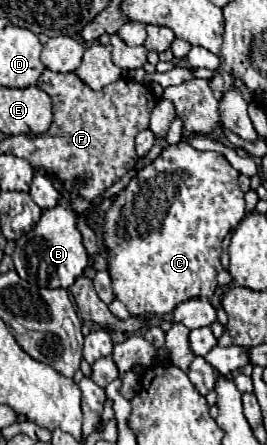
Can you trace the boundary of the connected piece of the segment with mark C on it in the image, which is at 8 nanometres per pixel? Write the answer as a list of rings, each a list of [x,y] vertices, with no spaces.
[[[178,143],[178,145],[168,145],[160,155],[158,159],[154,159],[148,167],[144,167],[130,183],[128,187],[116,195],[112,199],[112,207],[108,209],[106,217],[104,217],[104,247],[108,251],[108,273],[112,277],[112,289],[114,289],[114,295],[116,299],[120,299],[126,309],[130,311],[130,315],[146,315],[146,313],[156,313],[156,315],[168,315],[174,311],[174,305],[182,303],[182,301],[188,301],[188,299],[194,299],[194,297],[200,297],[200,299],[208,299],[214,295],[218,283],[216,283],[216,275],[224,269],[222,267],[222,245],[224,245],[224,239],[228,237],[228,233],[232,229],[238,227],[238,223],[244,219],[246,215],[246,209],[244,209],[244,191],[240,189],[238,185],[238,171],[226,161],[224,155],[220,153],[214,153],[214,151],[198,151],[198,149],[192,149],[190,145],[186,143]]]

